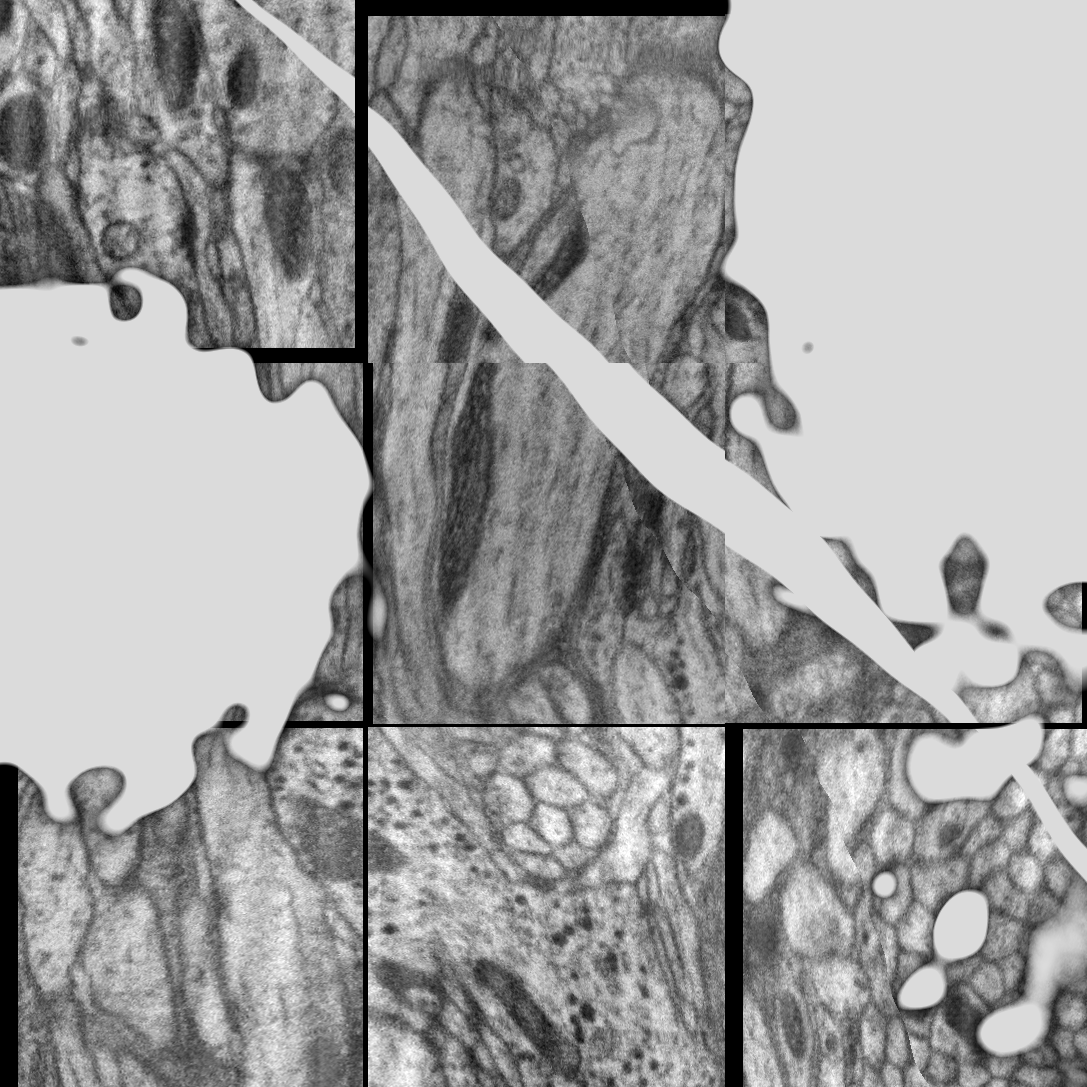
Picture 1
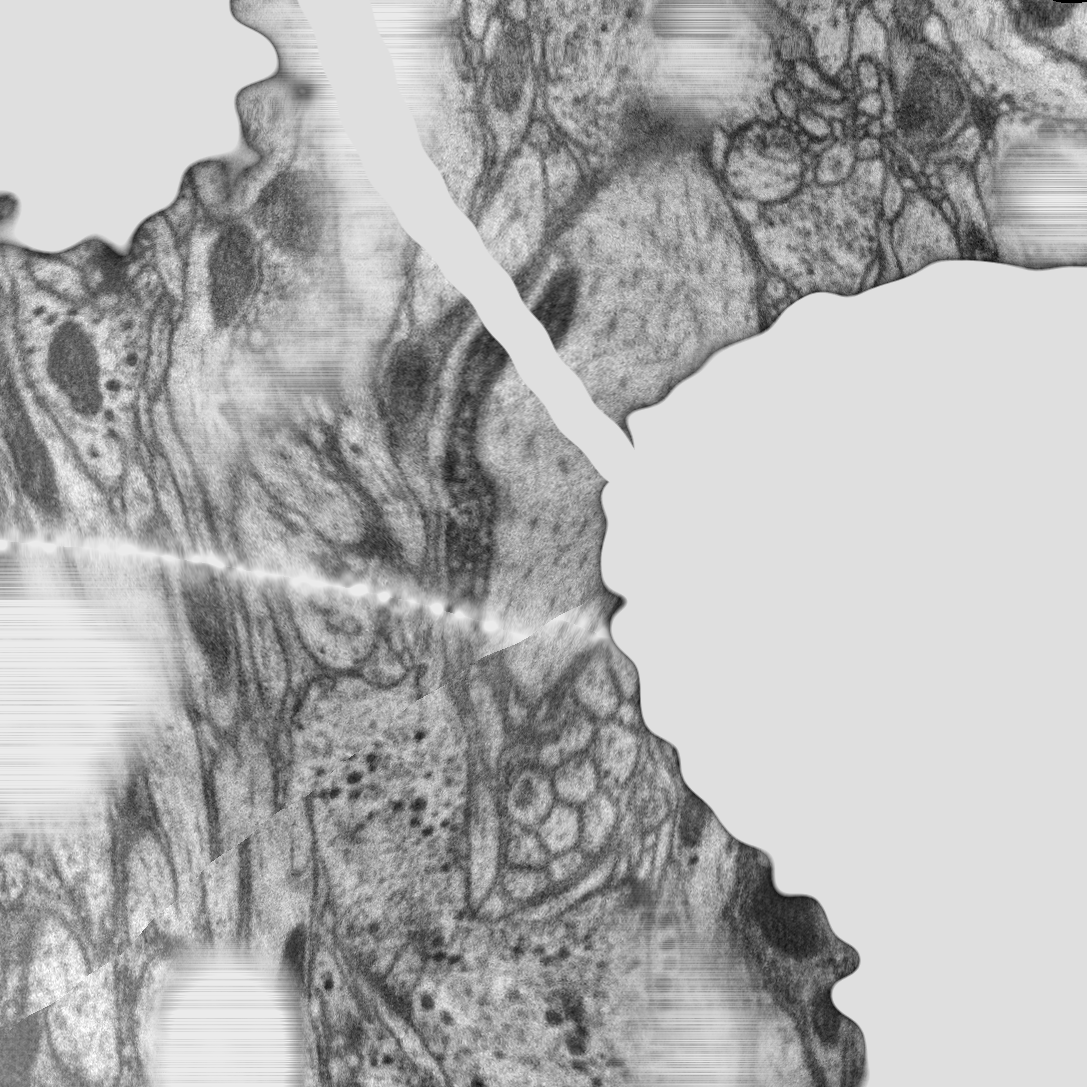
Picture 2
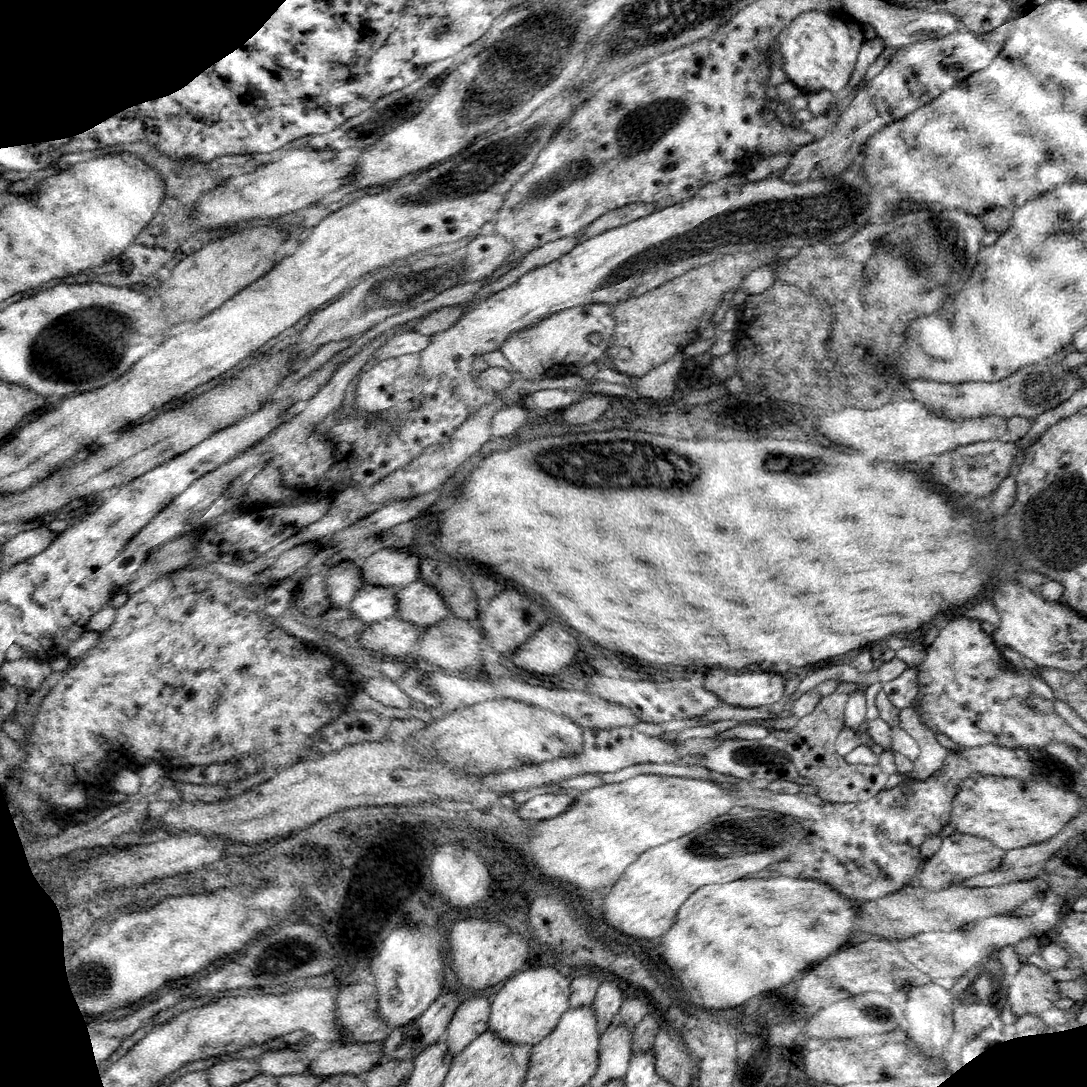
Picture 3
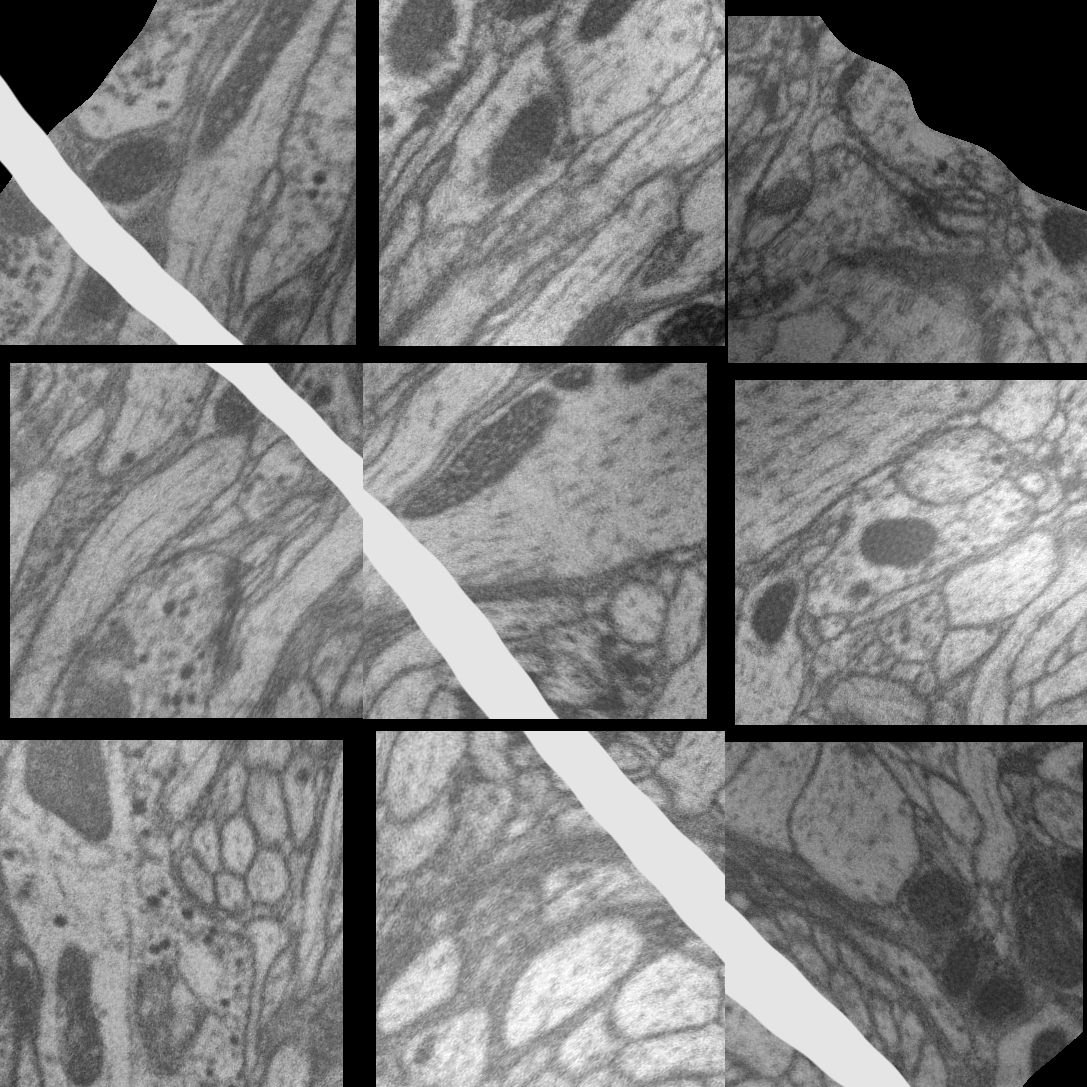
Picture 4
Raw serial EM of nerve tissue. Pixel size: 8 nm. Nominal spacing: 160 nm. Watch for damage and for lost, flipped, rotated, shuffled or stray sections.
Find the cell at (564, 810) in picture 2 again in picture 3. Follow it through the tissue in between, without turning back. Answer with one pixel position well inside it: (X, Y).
(371, 604)

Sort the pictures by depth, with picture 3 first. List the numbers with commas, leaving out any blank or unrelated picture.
3, 2, 1, 4

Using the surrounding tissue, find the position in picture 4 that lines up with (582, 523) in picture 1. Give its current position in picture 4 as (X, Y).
(520, 582)

